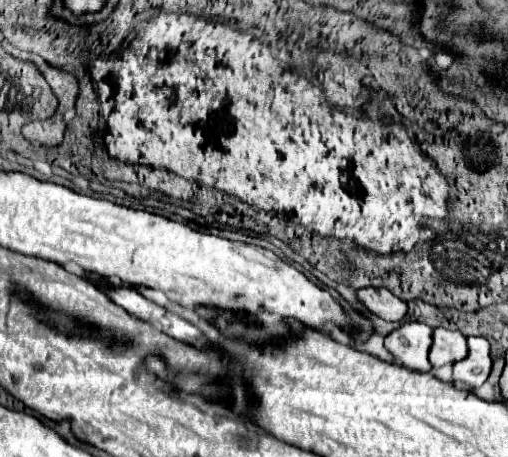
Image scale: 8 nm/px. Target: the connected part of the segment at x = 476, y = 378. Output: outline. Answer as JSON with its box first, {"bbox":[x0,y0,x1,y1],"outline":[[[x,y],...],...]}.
{"bbox":[453,336,491,390],"outline":[[[467,336],[467,346],[469,346],[467,358],[453,364],[453,380],[465,382],[471,390],[477,390],[491,372],[489,344],[485,338]]]}

